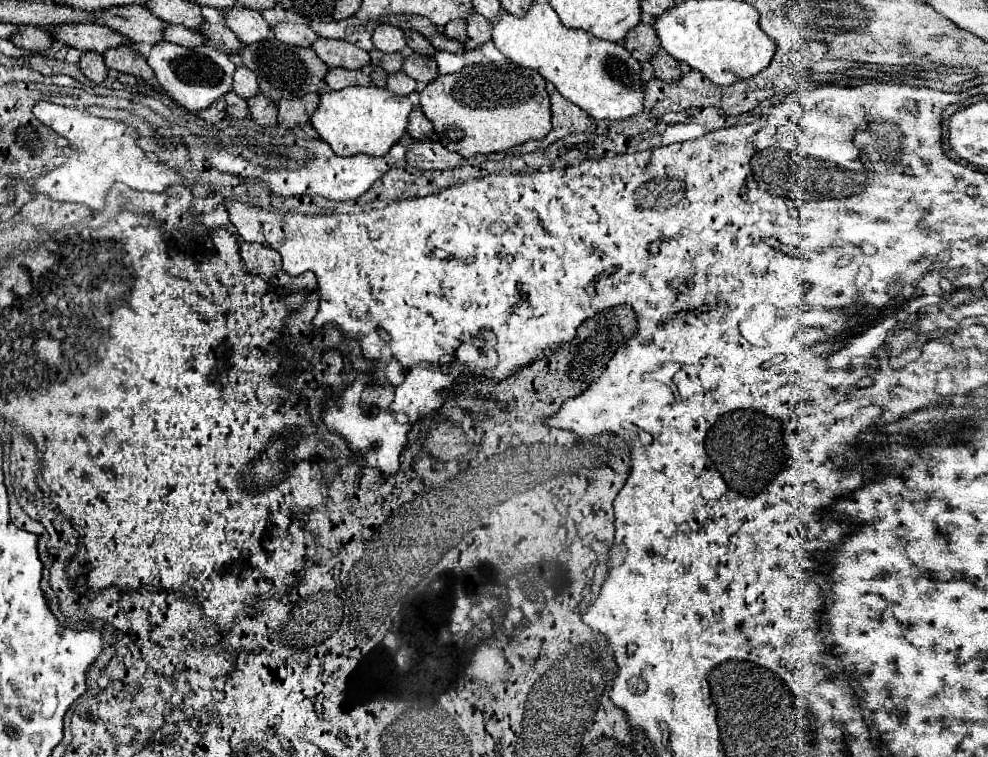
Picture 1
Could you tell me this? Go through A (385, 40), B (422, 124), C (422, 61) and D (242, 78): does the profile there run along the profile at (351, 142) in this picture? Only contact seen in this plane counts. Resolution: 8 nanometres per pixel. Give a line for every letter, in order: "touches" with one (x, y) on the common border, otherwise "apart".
A: apart
B: touches (408, 119)
C: apart
D: apart

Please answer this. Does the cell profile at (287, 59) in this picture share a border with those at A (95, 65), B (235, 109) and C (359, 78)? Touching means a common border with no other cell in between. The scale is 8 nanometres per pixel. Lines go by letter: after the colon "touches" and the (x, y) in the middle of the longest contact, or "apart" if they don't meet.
A: apart
B: apart
C: touches (325, 80)

